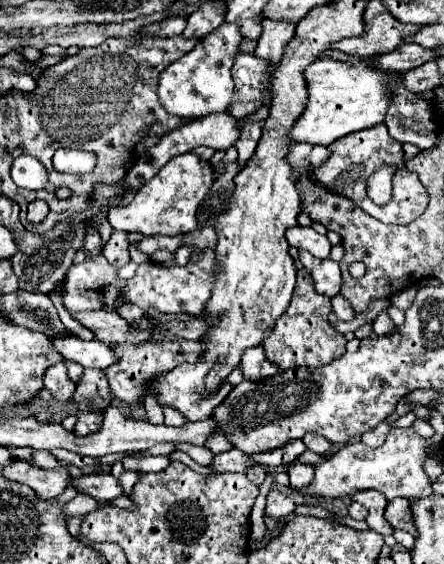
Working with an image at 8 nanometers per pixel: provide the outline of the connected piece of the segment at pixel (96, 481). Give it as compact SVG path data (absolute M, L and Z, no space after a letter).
M92 474L92 476L80 476L80 478L70 478L68 482L72 488L76 488L78 494L92 496L98 502L114 500L122 494L120 482L112 474Z

